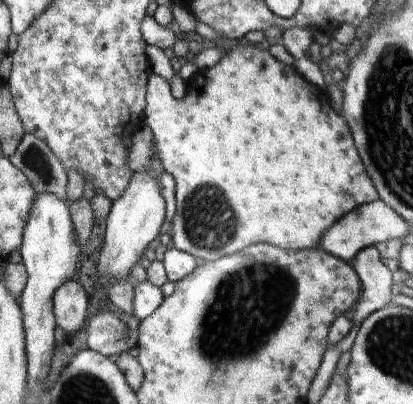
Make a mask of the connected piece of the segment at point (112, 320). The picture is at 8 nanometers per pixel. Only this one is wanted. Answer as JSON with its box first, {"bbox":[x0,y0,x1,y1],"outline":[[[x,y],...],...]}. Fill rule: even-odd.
{"bbox":[87,311,127,356],"outline":[[[111,311],[95,312],[87,320],[87,347],[103,356],[115,356],[127,350],[127,324]]]}

